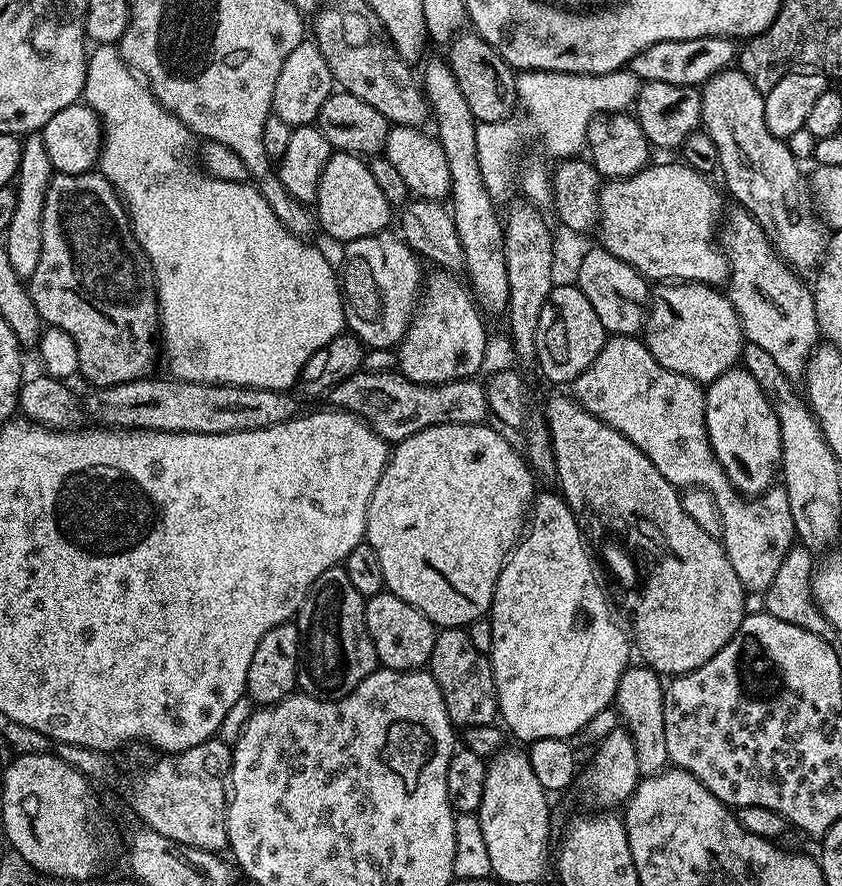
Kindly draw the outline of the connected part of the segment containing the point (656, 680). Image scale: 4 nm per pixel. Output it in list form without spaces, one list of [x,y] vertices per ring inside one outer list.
[[[629,666],[624,669],[616,687],[614,708],[620,711],[623,727],[627,728],[634,742],[634,754],[638,757],[641,777],[657,776],[670,761],[666,754],[666,726],[664,725],[664,690],[661,673],[647,666]]]

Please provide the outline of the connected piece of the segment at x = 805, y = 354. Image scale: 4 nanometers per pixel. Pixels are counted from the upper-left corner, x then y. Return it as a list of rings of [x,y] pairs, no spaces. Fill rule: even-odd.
[[[745,208],[733,209],[727,213],[718,236],[730,267],[726,295],[744,327],[745,341],[762,346],[762,350],[774,358],[783,376],[799,381],[821,339],[813,289],[809,285],[807,288],[800,281],[803,279],[784,263],[760,223]]]

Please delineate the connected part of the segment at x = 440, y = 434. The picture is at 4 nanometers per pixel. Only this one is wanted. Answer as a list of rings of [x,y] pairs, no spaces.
[[[487,423],[430,426],[410,438],[399,441],[391,449],[388,464],[384,467],[382,478],[378,478],[378,486],[374,486],[374,494],[370,498],[366,543],[372,547],[374,554],[378,554],[378,562],[382,562],[385,589],[398,598],[402,598],[402,602],[426,614],[426,618],[430,618],[432,623],[440,628],[468,626],[471,620],[478,619],[483,612],[485,615],[491,609],[498,578],[513,548],[518,543],[518,537],[525,527],[526,517],[529,515],[534,497],[538,492],[535,480],[537,477],[529,467],[527,459],[522,455],[521,449],[510,446],[510,442],[506,442],[503,431],[495,432],[494,429],[488,427]]]

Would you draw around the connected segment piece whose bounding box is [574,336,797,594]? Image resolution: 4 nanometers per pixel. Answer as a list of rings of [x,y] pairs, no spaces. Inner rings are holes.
[[[612,336],[605,339],[598,358],[574,381],[575,388],[576,403],[634,442],[654,462],[666,482],[680,490],[705,488],[712,495],[724,527],[724,553],[730,558],[730,566],[734,566],[734,574],[738,574],[749,593],[764,593],[774,582],[782,558],[786,558],[797,541],[790,502],[782,486],[769,488],[762,498],[749,498],[737,492],[710,446],[701,381],[666,370],[652,357],[643,339]]]

